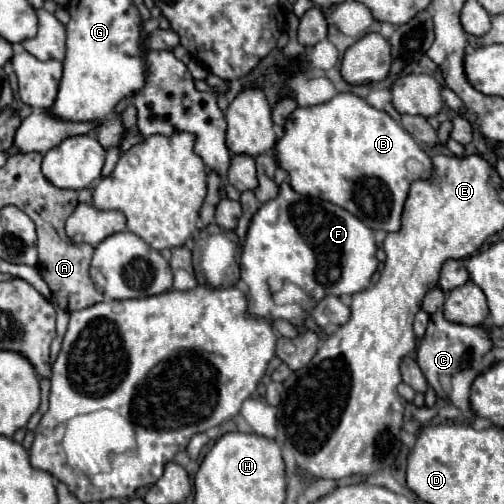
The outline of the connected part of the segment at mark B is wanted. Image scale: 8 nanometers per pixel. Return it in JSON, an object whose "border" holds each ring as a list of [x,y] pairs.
{"border":[[[352,92],[336,94],[330,102],[312,108],[298,106],[284,124],[284,136],[276,140],[276,160],[278,166],[288,172],[288,182],[298,194],[338,204],[372,230],[384,232],[396,232],[400,228],[400,214],[410,184],[432,174],[430,156],[414,142],[414,138],[390,114],[376,110]]]}

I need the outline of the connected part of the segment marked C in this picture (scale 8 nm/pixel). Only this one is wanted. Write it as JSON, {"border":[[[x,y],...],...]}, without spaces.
{"border":[[[438,310],[430,316],[426,334],[420,340],[420,346],[416,350],[416,362],[440,398],[450,400],[454,406],[462,410],[470,410],[470,402],[468,402],[470,386],[474,378],[482,374],[484,368],[480,362],[482,362],[482,356],[490,352],[490,348],[492,348],[492,342],[488,340],[486,332],[480,326],[472,328],[472,326],[448,322],[444,314]]]}

